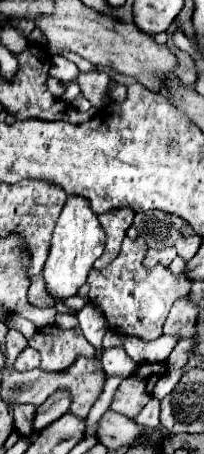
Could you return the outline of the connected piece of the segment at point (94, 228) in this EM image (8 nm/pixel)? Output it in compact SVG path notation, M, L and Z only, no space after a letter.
M70 194L60 212L58 222L56 222L50 254L48 254L48 260L44 266L46 286L48 286L48 292L54 294L56 302L62 302L62 300L74 296L76 290L86 282L86 276L92 270L92 264L104 252L104 242L106 242L104 228L98 222L98 216L92 210L92 206L88 204L88 200L82 196Z

